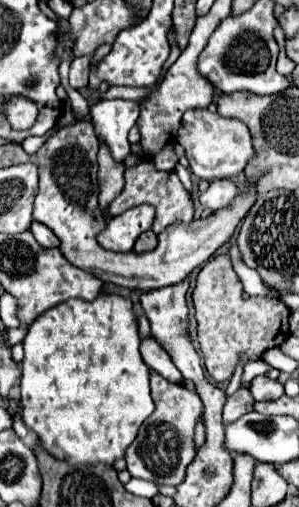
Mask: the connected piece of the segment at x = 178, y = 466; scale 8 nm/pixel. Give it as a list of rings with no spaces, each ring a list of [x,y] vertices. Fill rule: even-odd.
[[[151,370],[151,396],[155,402],[155,412],[141,424],[135,442],[125,452],[127,470],[131,472],[131,476],[151,480],[159,486],[161,484],[177,486],[183,482],[187,464],[195,458],[193,428],[203,412],[203,404],[199,396],[187,392],[183,384],[173,384],[155,370]]]

